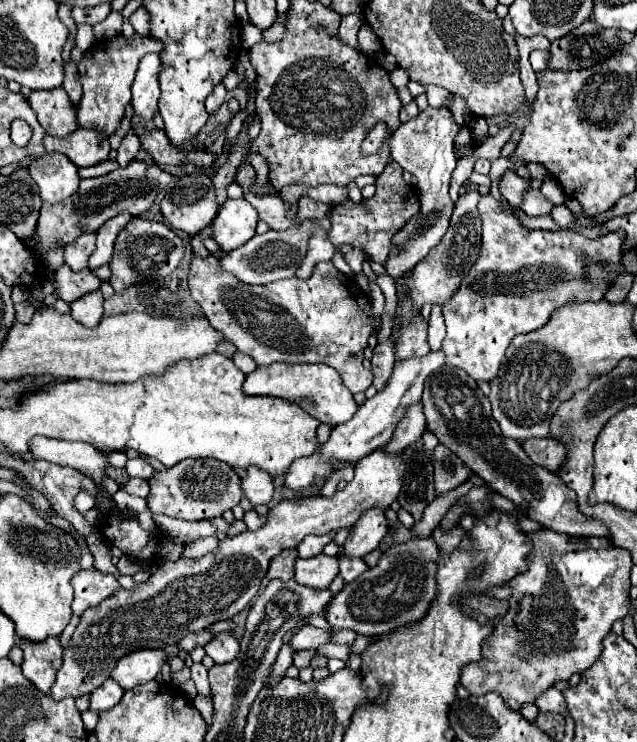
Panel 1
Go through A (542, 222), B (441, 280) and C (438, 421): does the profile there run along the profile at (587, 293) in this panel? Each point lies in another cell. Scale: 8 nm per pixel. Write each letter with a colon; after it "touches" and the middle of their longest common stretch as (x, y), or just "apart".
A: touches (530, 227)
B: touches (478, 253)
C: touches (462, 370)

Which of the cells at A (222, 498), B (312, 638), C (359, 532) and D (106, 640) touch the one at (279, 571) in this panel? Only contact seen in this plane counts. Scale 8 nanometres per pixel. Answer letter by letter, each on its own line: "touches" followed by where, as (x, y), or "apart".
A: apart
B: apart
C: apart
D: touches (277, 554)

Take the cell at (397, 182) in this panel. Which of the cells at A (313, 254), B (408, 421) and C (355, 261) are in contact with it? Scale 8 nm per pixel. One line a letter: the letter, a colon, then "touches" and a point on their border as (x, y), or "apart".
A: touches (330, 239)
B: apart
C: touches (361, 249)

